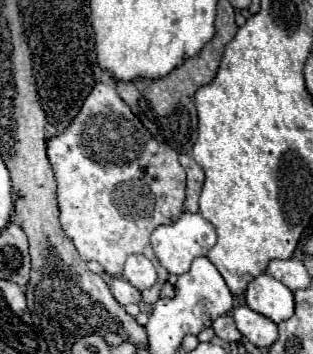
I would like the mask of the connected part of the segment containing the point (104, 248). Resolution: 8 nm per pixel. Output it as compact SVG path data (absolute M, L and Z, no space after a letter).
M97 83L87 95L81 111L69 123L69 127L47 139L47 157L57 181L57 205L59 221L65 235L73 241L83 261L97 261L103 265L107 275L119 277L127 255L141 253L155 261L159 279L157 286L142 292L142 301L153 305L159 299L159 291L167 281L167 269L157 263L149 243L149 235L161 223L173 223L183 211L185 201L185 169L177 159L177 151L169 145L157 143L153 135L143 127L143 123L133 115L127 103L117 95L111 83Z

